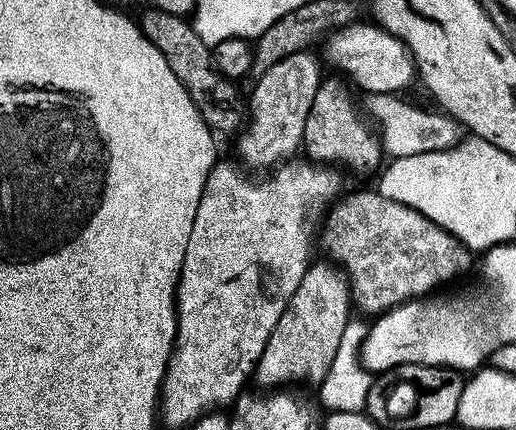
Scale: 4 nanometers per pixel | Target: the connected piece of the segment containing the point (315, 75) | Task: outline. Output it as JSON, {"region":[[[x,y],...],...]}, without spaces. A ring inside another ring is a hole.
{"region":[[[302,52],[287,56],[256,79],[257,87],[253,90],[253,99],[247,102],[247,121],[235,138],[236,157],[246,167],[264,171],[292,159],[296,155],[293,153],[302,149],[307,112],[311,112],[311,103],[315,101],[315,92],[319,92],[323,77],[322,63],[317,63],[311,55],[312,53]]]}

